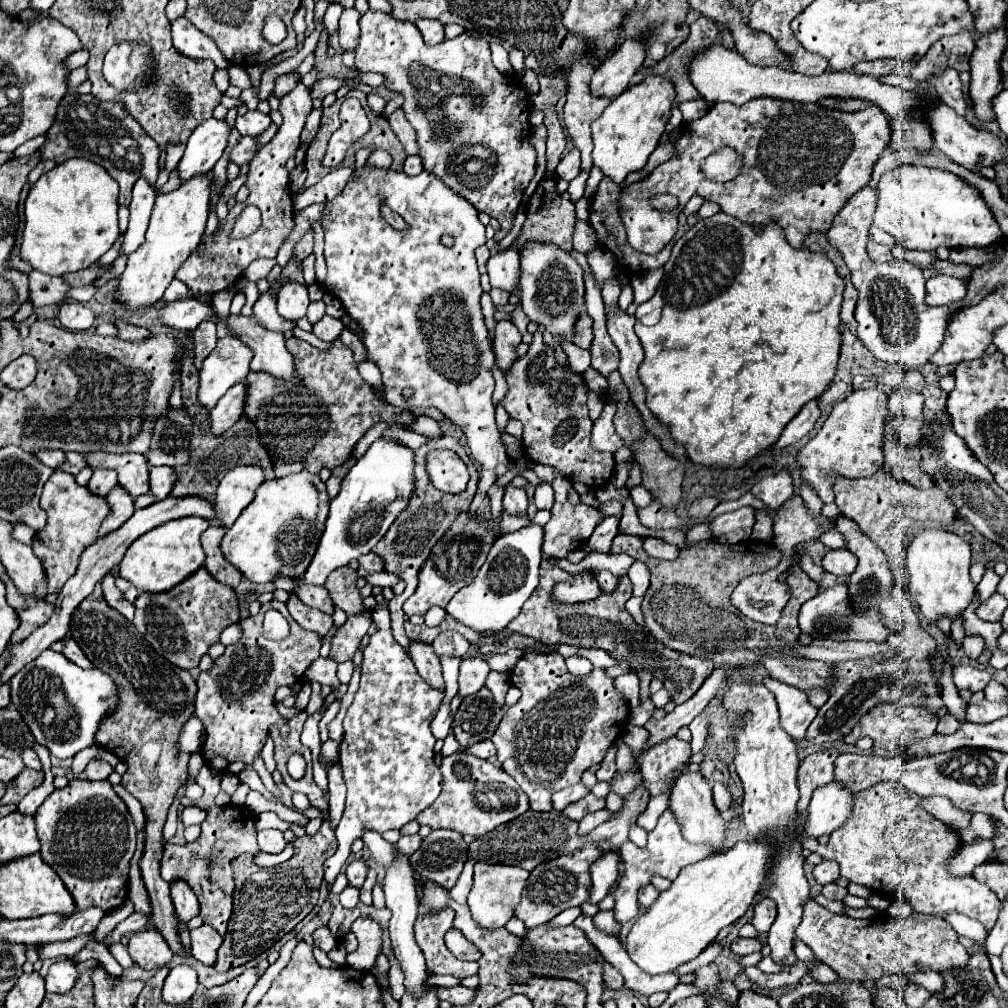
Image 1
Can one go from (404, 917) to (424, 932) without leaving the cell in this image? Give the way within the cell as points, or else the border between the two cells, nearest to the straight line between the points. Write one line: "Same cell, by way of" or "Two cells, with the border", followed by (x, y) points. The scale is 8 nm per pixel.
Two cells, with the border (421, 904), (418, 909), (418, 916), (415, 921), (414, 932), (416, 942), (418, 943), (425, 957), (427, 972), (429, 972), (430, 975)

